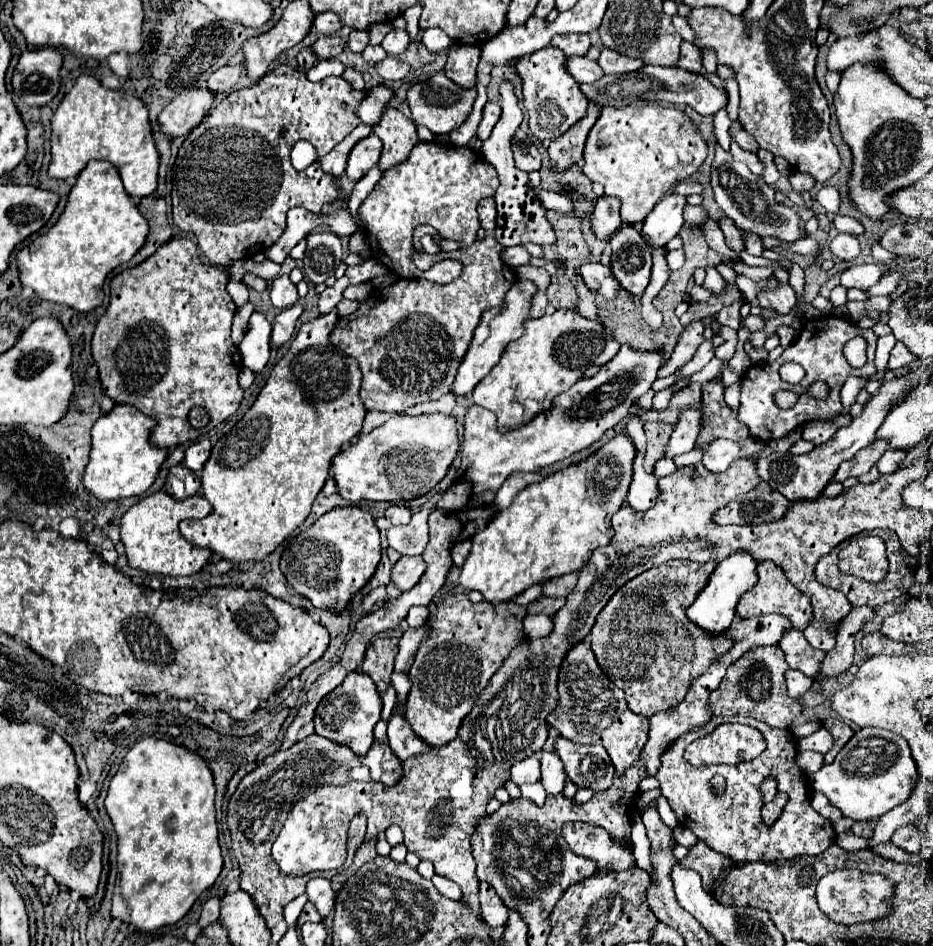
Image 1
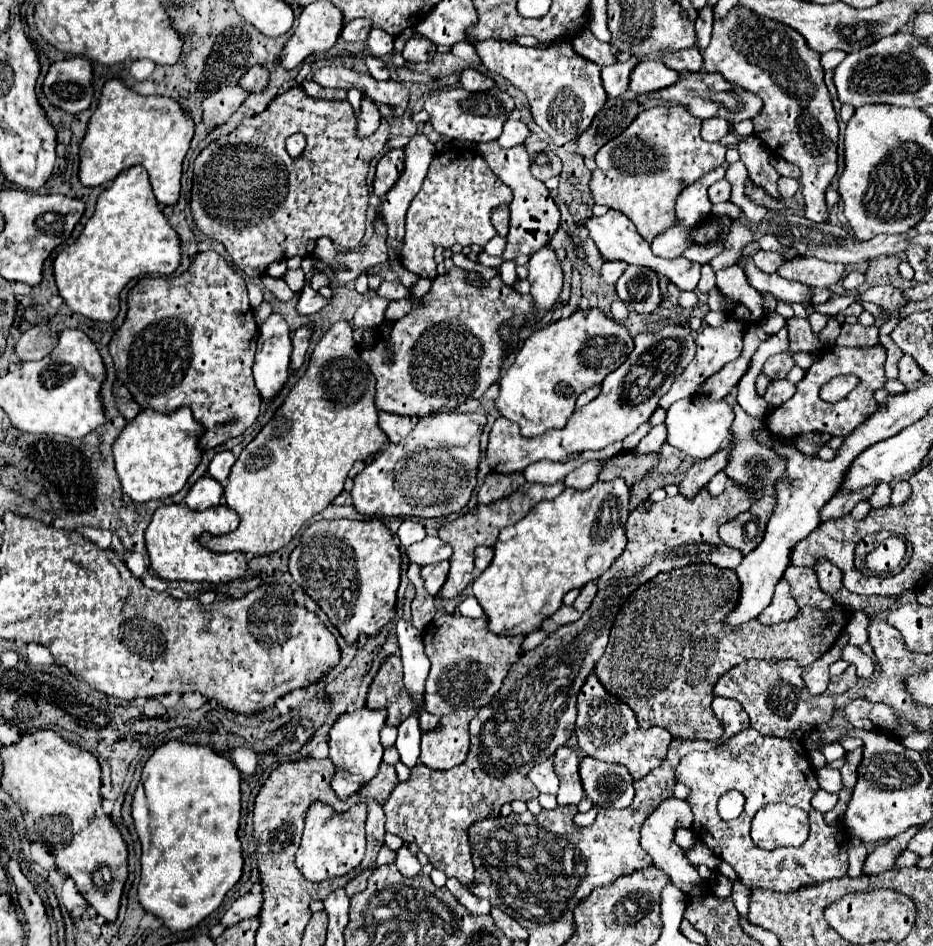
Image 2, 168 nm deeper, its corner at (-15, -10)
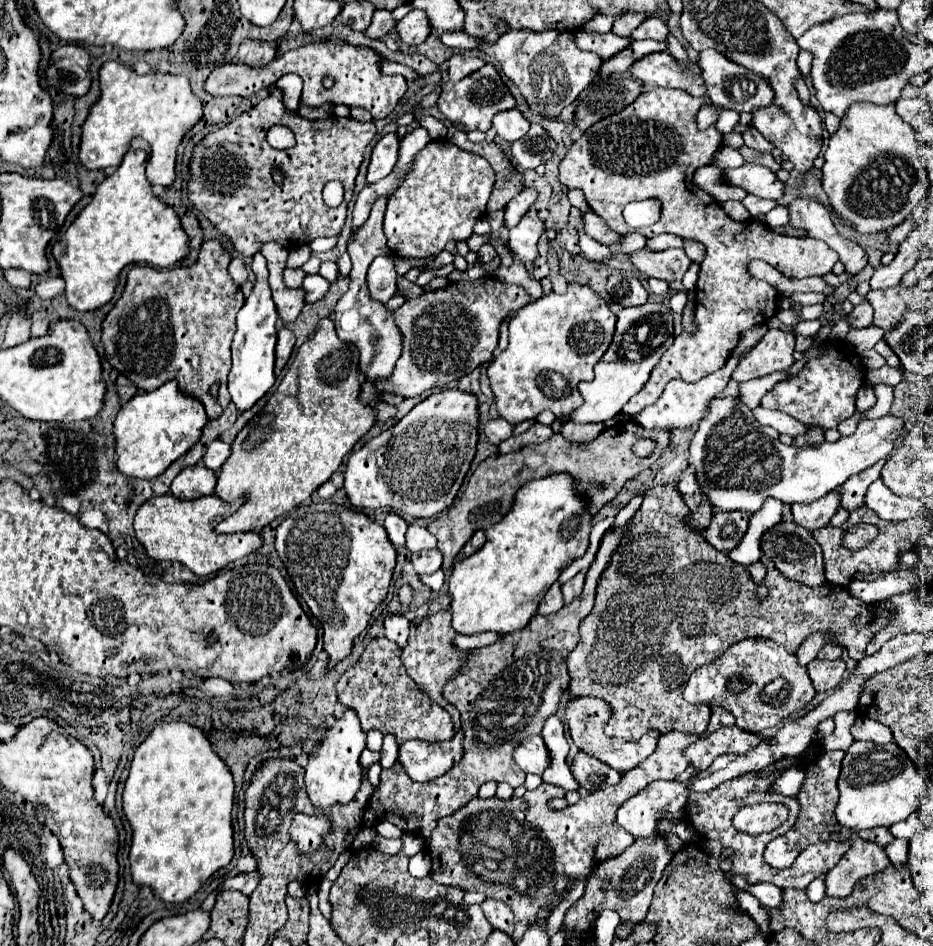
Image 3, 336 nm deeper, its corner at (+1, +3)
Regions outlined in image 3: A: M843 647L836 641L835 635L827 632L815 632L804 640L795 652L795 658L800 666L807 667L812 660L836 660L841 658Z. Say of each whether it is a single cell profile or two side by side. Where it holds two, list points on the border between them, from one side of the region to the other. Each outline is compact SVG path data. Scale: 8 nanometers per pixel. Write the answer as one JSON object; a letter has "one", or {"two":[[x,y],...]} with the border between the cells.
{"A":{"two":[[837,644],[826,644],[816,654],[817,658]]}}

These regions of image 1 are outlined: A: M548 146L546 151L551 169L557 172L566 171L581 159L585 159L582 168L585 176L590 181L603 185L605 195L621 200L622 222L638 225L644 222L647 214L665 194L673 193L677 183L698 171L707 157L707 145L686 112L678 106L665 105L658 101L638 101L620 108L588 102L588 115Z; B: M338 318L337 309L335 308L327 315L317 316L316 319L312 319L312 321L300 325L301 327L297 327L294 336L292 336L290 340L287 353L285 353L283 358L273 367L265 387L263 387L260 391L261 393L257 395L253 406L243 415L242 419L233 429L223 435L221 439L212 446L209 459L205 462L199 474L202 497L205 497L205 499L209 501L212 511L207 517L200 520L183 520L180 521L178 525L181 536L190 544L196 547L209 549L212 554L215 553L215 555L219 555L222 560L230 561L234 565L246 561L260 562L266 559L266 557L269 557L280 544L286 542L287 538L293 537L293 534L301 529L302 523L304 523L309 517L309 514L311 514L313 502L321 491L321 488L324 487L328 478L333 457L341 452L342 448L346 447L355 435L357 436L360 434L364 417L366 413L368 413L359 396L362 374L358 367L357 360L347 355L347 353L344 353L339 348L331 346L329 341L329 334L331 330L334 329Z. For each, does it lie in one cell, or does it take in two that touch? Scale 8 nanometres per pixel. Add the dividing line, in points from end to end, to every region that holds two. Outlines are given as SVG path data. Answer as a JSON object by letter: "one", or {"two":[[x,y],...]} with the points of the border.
{"A":{"two":[[602,106],[595,122],[588,130],[584,142],[583,158]]},"B":"one"}

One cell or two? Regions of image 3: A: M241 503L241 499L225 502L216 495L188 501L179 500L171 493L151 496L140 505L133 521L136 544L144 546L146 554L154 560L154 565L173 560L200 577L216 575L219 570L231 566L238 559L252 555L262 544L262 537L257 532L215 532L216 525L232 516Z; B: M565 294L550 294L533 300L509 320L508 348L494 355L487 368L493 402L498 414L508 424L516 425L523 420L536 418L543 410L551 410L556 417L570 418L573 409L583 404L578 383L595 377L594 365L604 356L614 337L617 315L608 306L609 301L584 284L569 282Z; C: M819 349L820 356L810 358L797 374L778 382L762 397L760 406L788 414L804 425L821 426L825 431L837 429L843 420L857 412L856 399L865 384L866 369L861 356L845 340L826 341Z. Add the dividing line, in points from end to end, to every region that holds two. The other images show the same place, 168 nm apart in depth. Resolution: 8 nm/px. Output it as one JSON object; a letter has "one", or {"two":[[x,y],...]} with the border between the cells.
{"A":"one","B":"one","C":"one"}

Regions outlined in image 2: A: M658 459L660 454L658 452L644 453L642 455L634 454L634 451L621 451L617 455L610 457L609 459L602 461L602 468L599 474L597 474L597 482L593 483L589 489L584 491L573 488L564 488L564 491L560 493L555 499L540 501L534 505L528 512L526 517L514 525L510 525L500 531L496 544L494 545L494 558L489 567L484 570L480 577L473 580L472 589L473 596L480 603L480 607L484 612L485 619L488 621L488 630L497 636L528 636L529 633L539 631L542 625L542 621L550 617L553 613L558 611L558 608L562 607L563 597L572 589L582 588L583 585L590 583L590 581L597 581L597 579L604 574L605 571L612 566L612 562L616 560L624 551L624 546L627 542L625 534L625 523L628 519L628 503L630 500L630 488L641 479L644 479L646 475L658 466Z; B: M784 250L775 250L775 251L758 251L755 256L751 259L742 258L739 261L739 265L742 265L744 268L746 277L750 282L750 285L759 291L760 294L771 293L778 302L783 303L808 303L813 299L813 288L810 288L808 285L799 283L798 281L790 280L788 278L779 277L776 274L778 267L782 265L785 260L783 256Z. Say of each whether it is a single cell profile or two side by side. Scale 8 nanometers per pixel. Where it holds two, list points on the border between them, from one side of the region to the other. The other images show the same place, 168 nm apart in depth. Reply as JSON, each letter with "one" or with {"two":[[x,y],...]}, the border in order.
{"A":{"two":[[597,482],[609,481],[620,477],[629,488]]},"B":{"two":[[752,258],[760,269],[770,274],[772,272],[775,273]]}}

